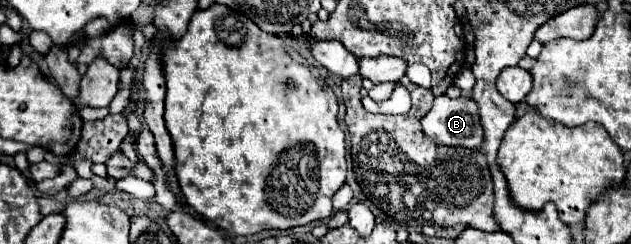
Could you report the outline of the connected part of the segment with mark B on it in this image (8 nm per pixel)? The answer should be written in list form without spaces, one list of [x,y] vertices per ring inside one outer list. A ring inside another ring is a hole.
[[[440,95],[422,117],[422,133],[440,145],[478,147],[482,143],[478,107],[470,97],[450,99]]]

